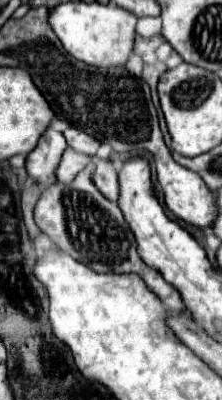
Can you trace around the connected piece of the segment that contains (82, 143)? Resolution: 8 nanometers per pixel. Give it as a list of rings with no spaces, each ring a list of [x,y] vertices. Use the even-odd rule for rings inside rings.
[[[74,127],[66,129],[66,131],[64,131],[64,137],[66,137],[66,143],[68,143],[74,151],[84,153],[84,155],[96,155],[96,151],[98,151],[98,147],[100,147],[100,141],[98,141],[98,139],[90,137],[90,135],[74,129]]]

